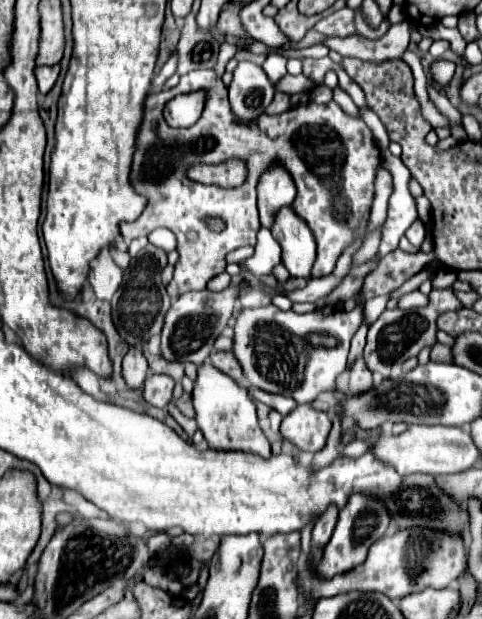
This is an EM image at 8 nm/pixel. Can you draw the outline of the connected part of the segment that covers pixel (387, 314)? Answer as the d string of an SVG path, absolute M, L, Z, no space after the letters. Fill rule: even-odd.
M432 288L428 296L428 306L424 308L414 308L414 310L384 310L376 324L370 324L368 328L368 338L366 338L366 348L364 348L364 362L372 372L382 374L384 378L392 378L392 370L400 366L404 360L418 356L418 352L426 346L436 344L436 320L442 312L448 310L460 310L462 302L456 298L452 288Z

